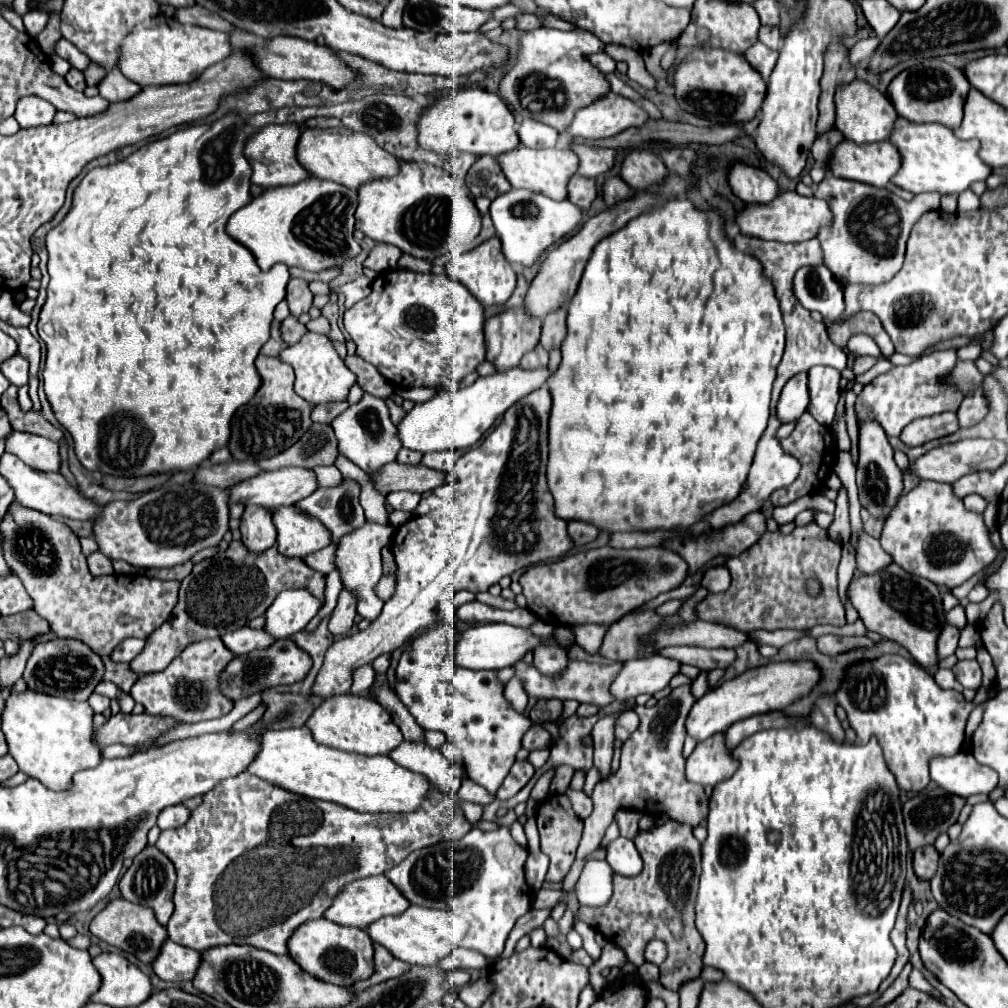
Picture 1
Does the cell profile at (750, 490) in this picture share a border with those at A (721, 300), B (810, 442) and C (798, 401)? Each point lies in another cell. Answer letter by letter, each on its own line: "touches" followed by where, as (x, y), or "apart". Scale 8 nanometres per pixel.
A: touches (748, 471)
B: touches (800, 467)
C: touches (777, 419)

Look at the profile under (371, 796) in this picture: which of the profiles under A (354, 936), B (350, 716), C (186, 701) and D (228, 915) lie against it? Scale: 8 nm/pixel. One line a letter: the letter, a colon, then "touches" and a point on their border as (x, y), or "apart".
A: apart
B: touches (340, 749)
C: apart
D: touches (335, 802)

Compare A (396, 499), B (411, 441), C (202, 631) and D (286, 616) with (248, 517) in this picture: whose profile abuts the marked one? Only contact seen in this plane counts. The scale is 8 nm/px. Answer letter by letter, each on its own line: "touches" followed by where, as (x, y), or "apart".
A: apart
B: apart
C: touches (254, 551)
D: apart

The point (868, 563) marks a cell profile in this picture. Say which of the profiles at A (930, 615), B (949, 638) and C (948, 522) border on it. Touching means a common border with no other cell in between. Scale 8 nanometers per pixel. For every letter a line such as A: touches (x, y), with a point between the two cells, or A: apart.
A: touches (877, 571)
B: apart
C: touches (885, 550)

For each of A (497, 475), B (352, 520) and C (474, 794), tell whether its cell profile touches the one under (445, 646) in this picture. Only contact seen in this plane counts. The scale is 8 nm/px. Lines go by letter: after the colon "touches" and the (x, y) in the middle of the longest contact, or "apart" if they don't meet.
A: touches (411, 638)
B: apart
C: touches (481, 785)

